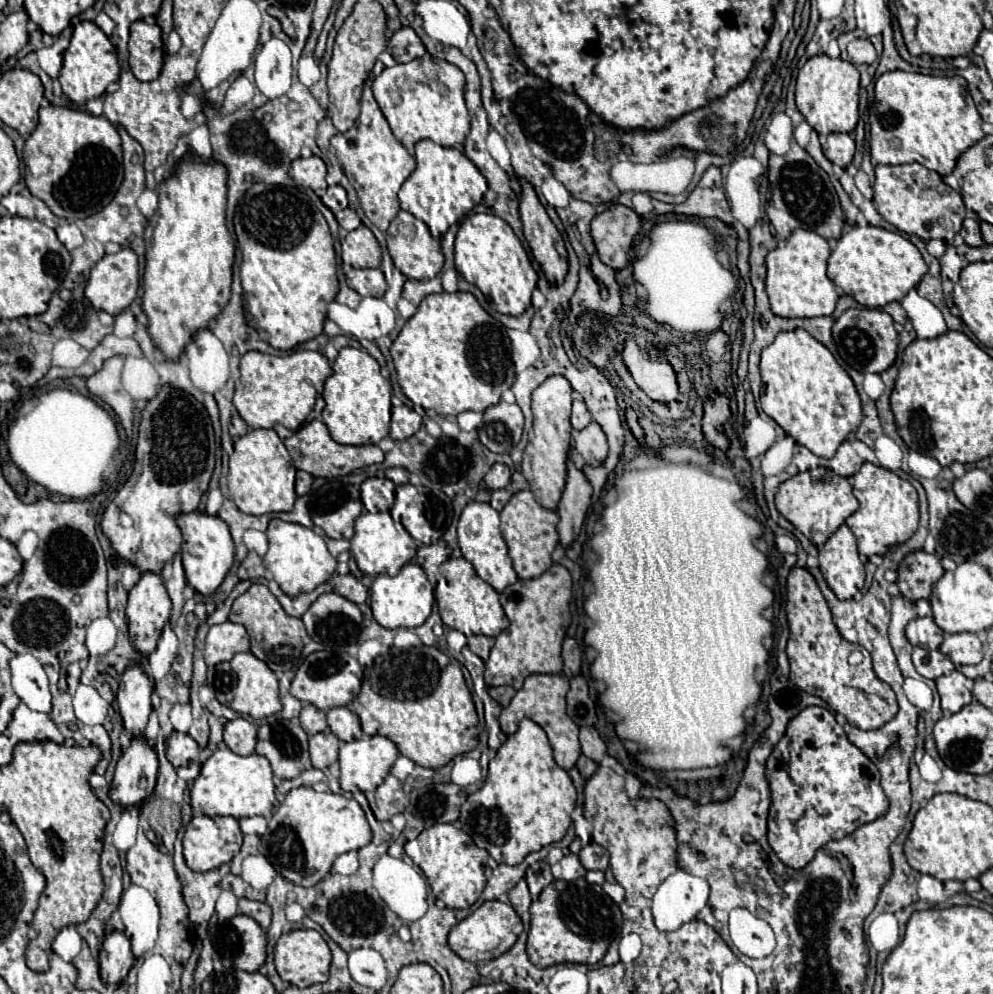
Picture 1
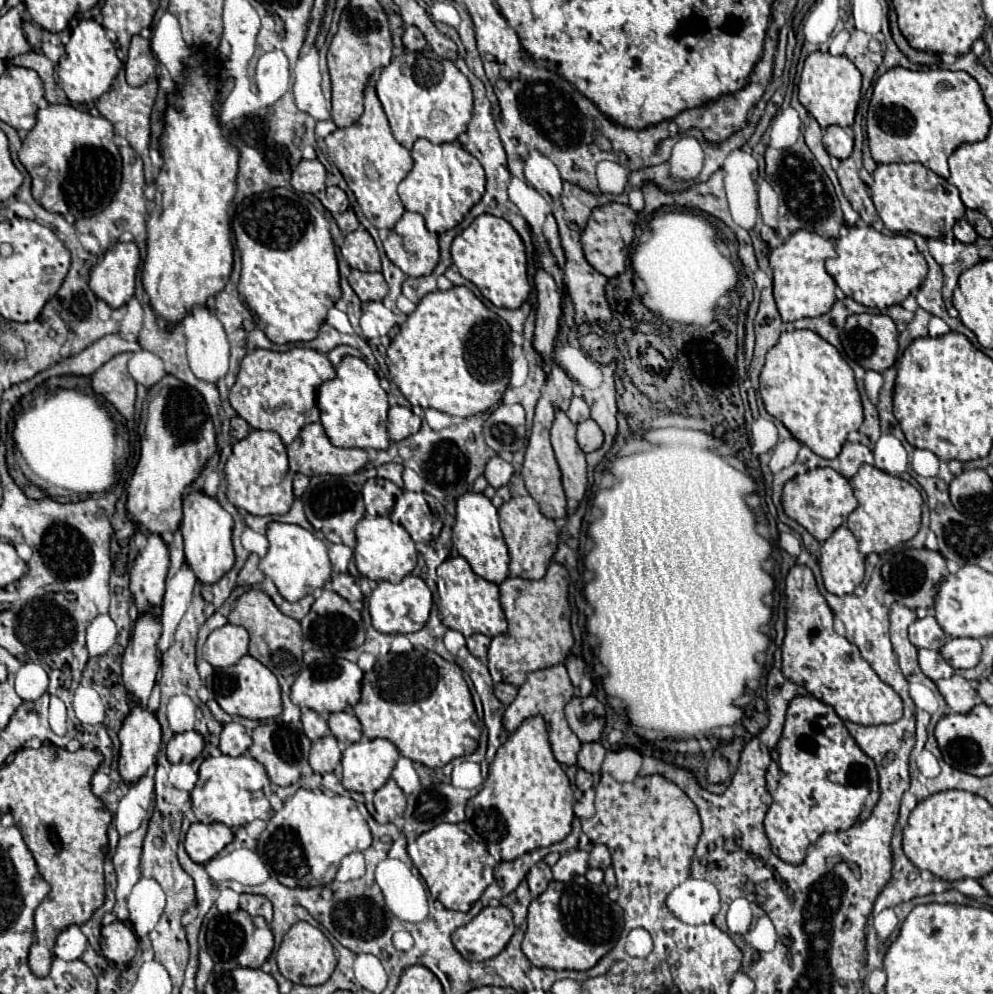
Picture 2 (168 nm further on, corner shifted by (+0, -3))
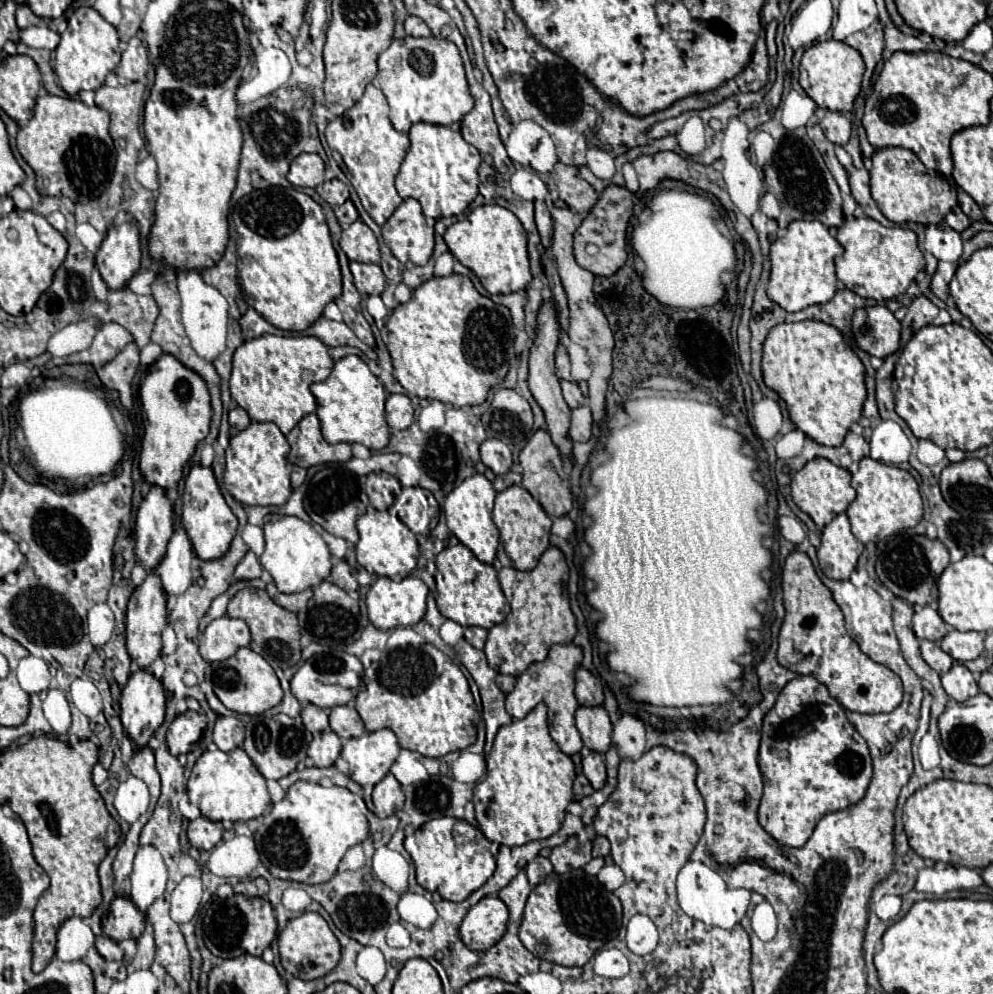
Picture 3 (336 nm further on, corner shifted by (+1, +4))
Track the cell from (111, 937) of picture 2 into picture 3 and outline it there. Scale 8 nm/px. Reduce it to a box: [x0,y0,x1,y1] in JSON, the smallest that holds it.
[101,896,145,942]

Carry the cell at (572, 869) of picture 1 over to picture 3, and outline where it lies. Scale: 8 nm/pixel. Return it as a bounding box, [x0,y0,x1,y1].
[549,836,591,874]

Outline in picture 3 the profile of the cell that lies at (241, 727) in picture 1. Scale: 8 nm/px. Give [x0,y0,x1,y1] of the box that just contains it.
[213,716,245,752]

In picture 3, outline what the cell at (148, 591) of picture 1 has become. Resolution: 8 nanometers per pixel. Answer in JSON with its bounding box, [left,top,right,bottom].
[135,486,173,572]

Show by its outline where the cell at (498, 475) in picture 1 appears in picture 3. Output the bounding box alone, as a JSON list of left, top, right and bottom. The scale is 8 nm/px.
[481,440,513,476]

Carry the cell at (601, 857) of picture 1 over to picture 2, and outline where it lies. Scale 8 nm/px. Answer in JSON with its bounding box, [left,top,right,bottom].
[590,845,612,871]

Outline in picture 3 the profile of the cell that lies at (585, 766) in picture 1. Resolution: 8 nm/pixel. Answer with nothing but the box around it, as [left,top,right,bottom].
[573,774,593,800]

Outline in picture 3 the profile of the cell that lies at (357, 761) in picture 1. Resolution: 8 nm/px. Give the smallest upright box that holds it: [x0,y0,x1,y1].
[341,730,399,796]

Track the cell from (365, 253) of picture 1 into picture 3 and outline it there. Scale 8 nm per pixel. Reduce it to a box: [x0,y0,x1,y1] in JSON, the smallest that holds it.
[339,220,381,264]

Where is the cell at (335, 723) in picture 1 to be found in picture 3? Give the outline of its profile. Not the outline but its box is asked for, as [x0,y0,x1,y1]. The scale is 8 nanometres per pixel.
[329,704,365,740]

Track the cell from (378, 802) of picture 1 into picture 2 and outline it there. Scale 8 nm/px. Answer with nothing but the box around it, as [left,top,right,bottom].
[374,779,406,823]

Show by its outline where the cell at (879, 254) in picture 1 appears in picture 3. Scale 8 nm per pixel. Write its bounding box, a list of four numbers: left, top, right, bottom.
[835,216,925,300]

